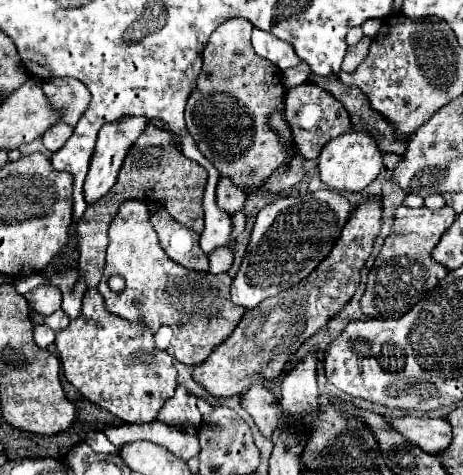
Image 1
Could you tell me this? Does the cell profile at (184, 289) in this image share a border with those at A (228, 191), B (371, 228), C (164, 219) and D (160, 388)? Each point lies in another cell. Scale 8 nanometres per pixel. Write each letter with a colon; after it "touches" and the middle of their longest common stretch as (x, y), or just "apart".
A: apart
B: touches (223, 341)
C: touches (167, 254)
D: touches (119, 315)

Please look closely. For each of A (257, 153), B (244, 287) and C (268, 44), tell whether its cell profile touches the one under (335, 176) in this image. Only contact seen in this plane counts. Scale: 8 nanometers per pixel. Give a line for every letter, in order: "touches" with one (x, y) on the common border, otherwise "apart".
A: apart
B: touches (332, 188)
C: apart

